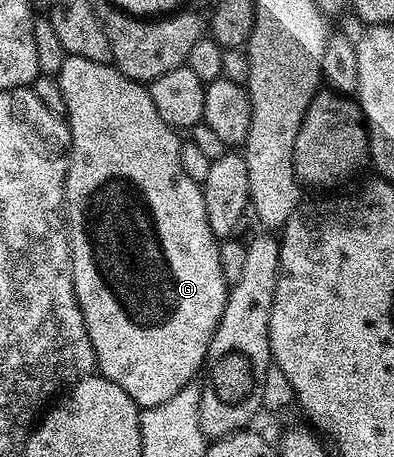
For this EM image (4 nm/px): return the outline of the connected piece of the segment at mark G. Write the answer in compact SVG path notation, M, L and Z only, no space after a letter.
M67 55L61 71L56 76L60 89L64 93L66 106L65 120L70 125L70 164L66 170L66 202L64 222L70 237L70 260L72 261L72 281L76 301L80 305L80 313L84 317L84 329L88 329L88 341L92 341L94 362L97 370L108 381L120 385L128 397L145 409L164 405L164 401L176 397L180 389L191 386L195 382L194 374L203 370L208 353L208 345L220 325L220 317L224 313L224 305L228 294L228 284L224 281L224 273L220 273L219 239L212 233L212 225L208 225L208 213L204 213L204 197L202 188L188 173L184 173L184 165L180 165L180 149L183 140L179 132L166 124L156 113L156 105L152 105L149 90L136 80L118 72L118 68L109 63L88 61L84 57Z

